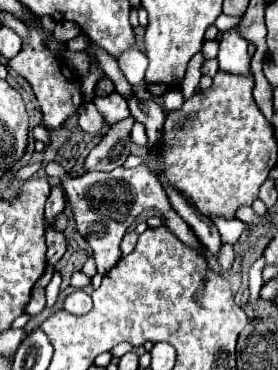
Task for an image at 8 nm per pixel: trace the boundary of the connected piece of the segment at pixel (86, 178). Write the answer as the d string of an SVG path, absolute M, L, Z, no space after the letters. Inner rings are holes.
M136 166L132 170L116 168L112 172L86 172L82 174L82 178L72 178L70 174L64 174L60 178L60 184L64 186L64 194L72 208L76 228L94 252L98 274L104 276L120 260L118 252L120 240L128 230L128 226L144 210L158 210L162 224L168 226L168 230L172 230L172 234L176 234L176 238L180 238L186 246L190 246L202 258L206 258L206 248L194 236L190 226L176 214L176 210L172 210L172 204L168 202L162 182L156 178L156 174L146 170L146 166Z

